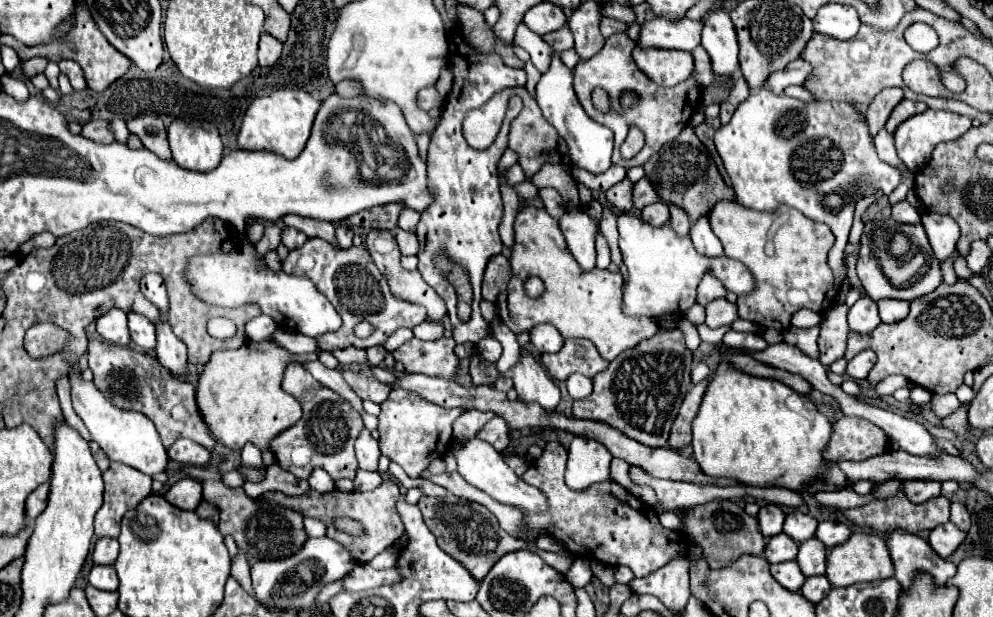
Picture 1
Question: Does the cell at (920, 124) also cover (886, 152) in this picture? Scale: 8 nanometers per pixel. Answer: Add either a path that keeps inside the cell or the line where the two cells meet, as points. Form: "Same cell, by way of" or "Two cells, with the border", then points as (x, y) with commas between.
Two cells, with the border (893, 134), (895, 142), (895, 151), (897, 152), (898, 158), (900, 158), (900, 160), (905, 164), (905, 168)

